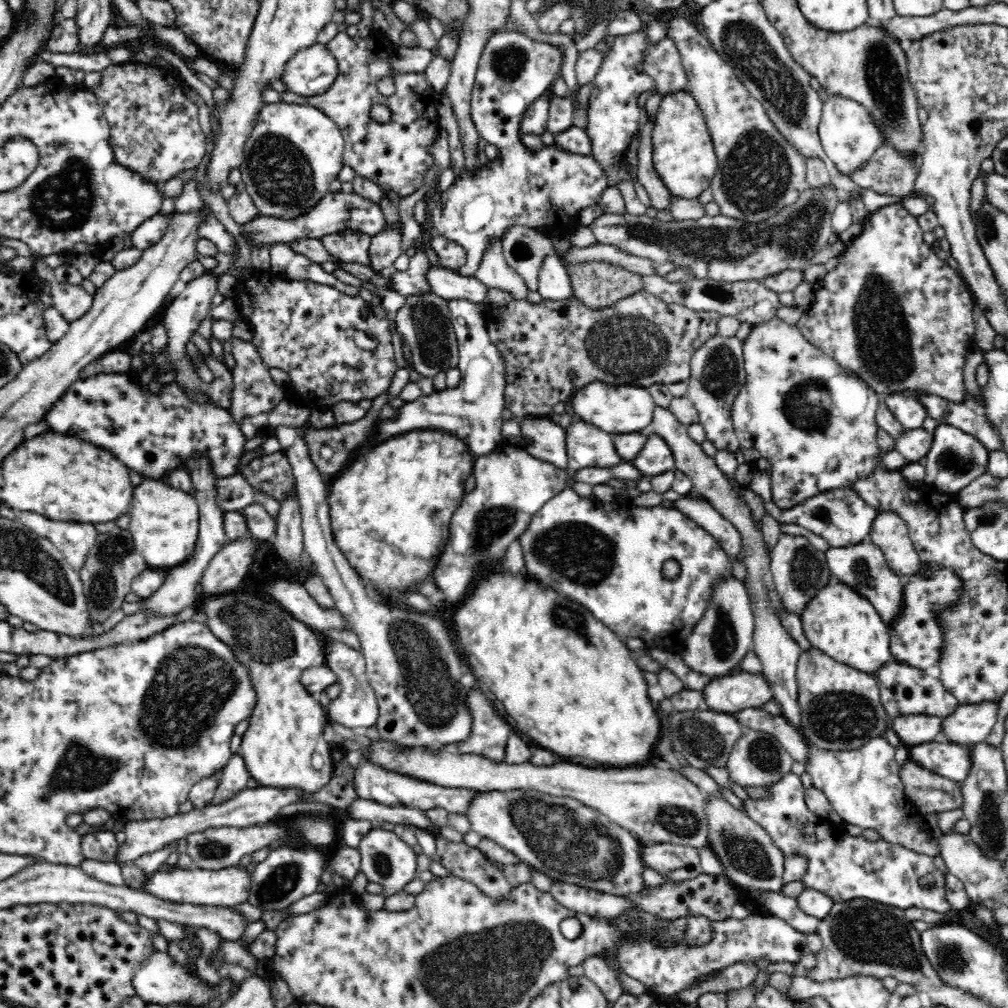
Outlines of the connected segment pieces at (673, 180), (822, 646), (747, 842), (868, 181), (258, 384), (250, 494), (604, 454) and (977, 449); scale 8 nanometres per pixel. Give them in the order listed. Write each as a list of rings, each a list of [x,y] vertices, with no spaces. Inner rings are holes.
[[[682,90],[663,95],[651,134],[656,172],[672,195],[696,198],[710,187],[718,171],[718,157],[708,129],[708,121],[691,92]]]
[[[837,578],[822,588],[801,612],[802,627],[811,646],[829,658],[872,675],[884,664],[893,661],[890,653],[889,624],[884,622],[874,605]]]
[[[714,796],[705,798],[707,805],[705,813],[709,820],[709,845],[712,846],[716,856],[722,863],[724,872],[728,878],[737,885],[740,890],[744,888],[760,888],[761,890],[773,890],[778,892],[786,884],[784,877],[785,854],[773,843],[772,837],[752,817],[732,807],[729,801],[718,799]]]
[[[882,145],[874,155],[860,168],[854,168],[850,174],[850,179],[859,187],[872,189],[878,194],[888,196],[905,196],[914,191],[915,179],[917,178],[920,167],[920,159],[915,163],[909,158],[905,158],[903,154],[899,154],[896,150]]]
[[[232,338],[231,343],[234,368],[231,371],[233,392],[229,411],[239,423],[244,416],[256,416],[260,412],[269,413],[279,402],[285,400],[288,395],[280,390],[276,382],[270,377],[270,373],[268,373],[269,367],[267,364],[264,364],[253,342],[250,343]]]
[[[241,473],[216,479],[216,507],[226,512],[240,511],[257,501],[255,490]]]
[[[574,420],[566,428],[566,452],[570,470],[581,468],[610,468],[622,458],[614,446],[613,434],[595,424]]]
[[[939,424],[933,433],[931,449],[923,461],[925,482],[928,486],[943,493],[957,493],[987,472],[988,452],[989,449],[975,436],[951,424]]]

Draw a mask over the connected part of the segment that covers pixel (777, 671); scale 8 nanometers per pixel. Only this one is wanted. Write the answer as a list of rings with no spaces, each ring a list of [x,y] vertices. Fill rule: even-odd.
[[[656,407],[654,409],[654,420],[650,426],[645,428],[646,433],[661,436],[672,449],[675,458],[675,469],[688,475],[692,481],[694,494],[708,501],[726,520],[730,521],[742,539],[740,555],[743,555],[742,565],[746,567],[746,578],[744,578],[745,590],[749,594],[749,604],[755,617],[755,632],[753,633],[753,652],[761,662],[761,671],[767,676],[767,682],[773,691],[773,698],[782,709],[781,715],[787,722],[802,732],[801,706],[798,700],[798,681],[796,670],[798,660],[803,652],[800,645],[784,628],[779,612],[786,611],[782,597],[776,591],[771,571],[771,548],[767,546],[761,529],[760,520],[752,515],[752,509],[746,502],[741,487],[726,475],[717,466],[714,458],[710,457],[702,449],[701,443],[692,440],[688,434],[687,427],[674,416],[674,413],[667,408]]]

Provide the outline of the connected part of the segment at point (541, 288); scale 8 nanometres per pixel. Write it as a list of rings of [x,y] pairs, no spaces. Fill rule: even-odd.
[[[556,253],[547,255],[539,267],[537,290],[542,299],[564,300],[573,295],[570,275]]]

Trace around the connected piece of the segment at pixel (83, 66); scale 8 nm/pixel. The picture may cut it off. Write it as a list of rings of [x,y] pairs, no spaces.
[[[44,49],[40,55],[41,59],[53,64],[54,66],[66,66],[72,70],[82,70],[84,74],[89,72],[101,72],[104,68],[111,65],[106,52],[72,52],[72,53],[53,53]]]

